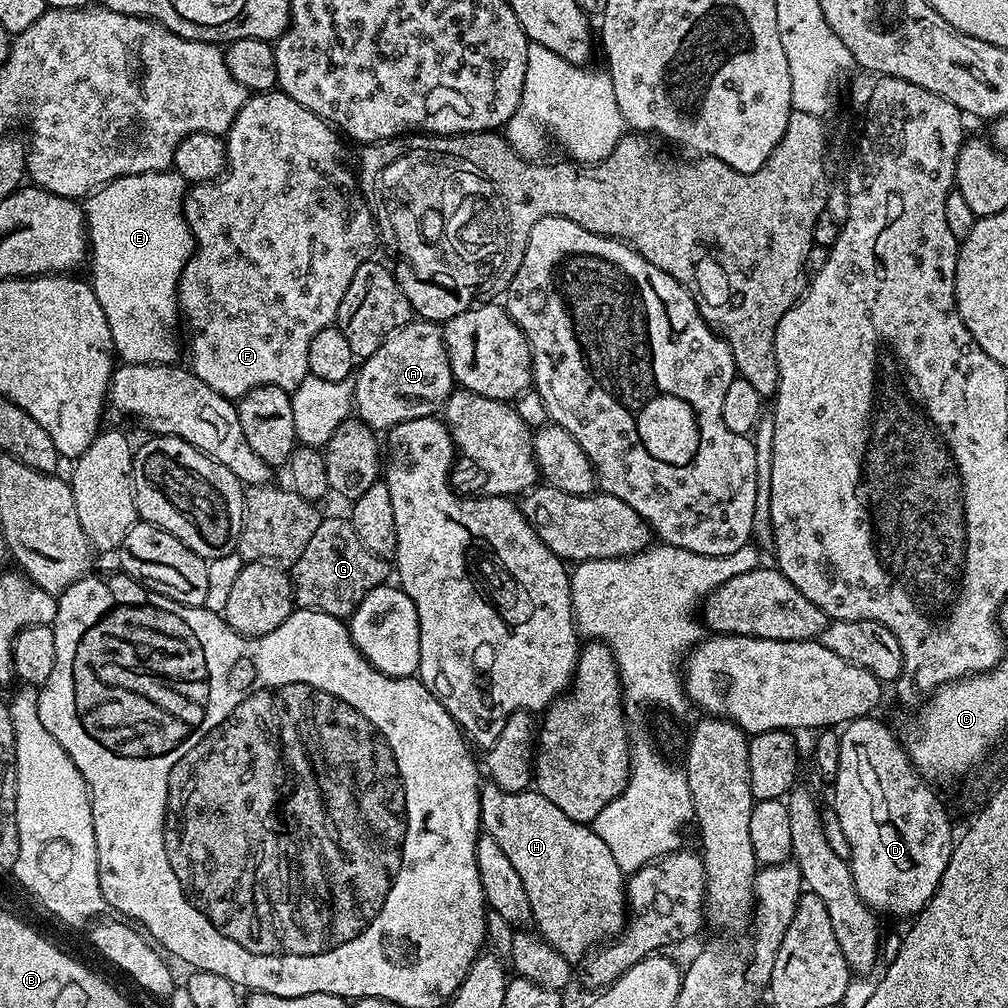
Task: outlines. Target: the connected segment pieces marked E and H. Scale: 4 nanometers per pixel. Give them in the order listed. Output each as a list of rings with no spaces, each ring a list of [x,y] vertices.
[[[175,170],[123,176],[104,184],[83,201],[92,276],[90,283],[110,322],[110,338],[115,355],[125,364],[176,364],[176,340],[171,328],[180,316],[176,295],[180,275],[196,248],[190,226],[184,217],[186,182]]]
[[[491,782],[480,789],[480,822],[483,831],[498,842],[506,858],[510,858],[514,870],[518,870],[526,898],[530,898],[535,931],[543,936],[547,944],[554,946],[562,958],[583,961],[593,946],[615,940],[624,931],[628,918],[626,873],[620,869],[618,862],[614,862],[614,854],[610,854],[606,842],[598,838],[591,826],[566,818],[566,814],[562,814],[562,810],[558,810],[558,806],[554,806],[554,802],[541,792],[506,793]]]

